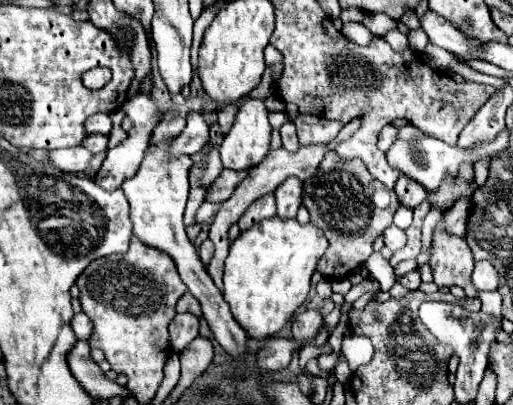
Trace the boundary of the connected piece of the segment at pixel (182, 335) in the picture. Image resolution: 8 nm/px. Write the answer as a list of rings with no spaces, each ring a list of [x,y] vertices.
[[[177,314],[169,324],[169,342],[175,352],[181,352],[189,346],[191,340],[199,336],[199,318],[193,314]]]

